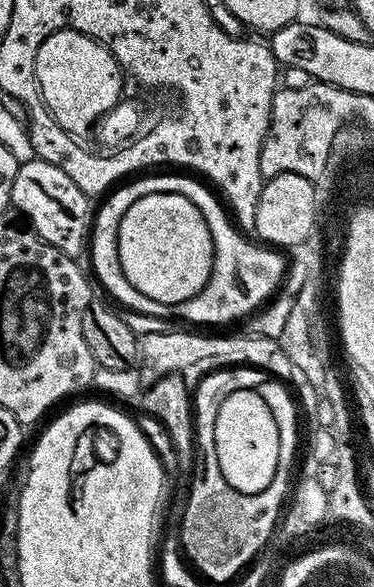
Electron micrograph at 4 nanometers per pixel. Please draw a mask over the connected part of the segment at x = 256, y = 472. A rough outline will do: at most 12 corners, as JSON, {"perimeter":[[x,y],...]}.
{"perimeter":[[231,392],[215,423],[217,462],[233,490],[273,482],[279,431],[268,397]]}

